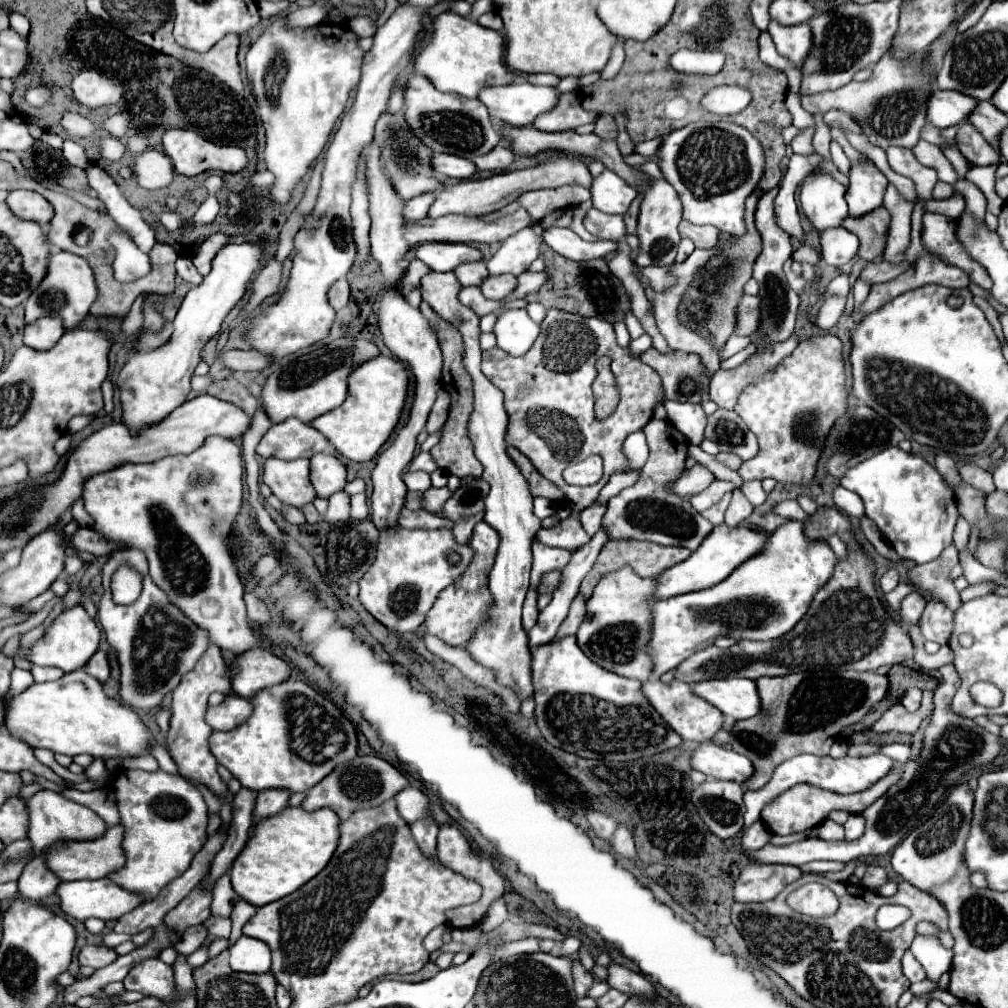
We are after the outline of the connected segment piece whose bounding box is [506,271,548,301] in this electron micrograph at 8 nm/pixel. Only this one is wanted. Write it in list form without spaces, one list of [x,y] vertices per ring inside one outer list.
[[[526,271],[518,277],[518,287],[516,291],[506,299],[506,301],[512,301],[512,299],[524,299],[526,295],[530,293],[536,293],[544,283],[548,281],[548,273],[546,271],[540,271],[540,273],[534,273],[534,271]]]

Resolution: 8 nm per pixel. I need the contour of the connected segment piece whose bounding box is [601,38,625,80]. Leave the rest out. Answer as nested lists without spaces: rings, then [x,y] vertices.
[[[620,38],[612,50],[610,61],[608,61],[606,67],[601,73],[602,79],[611,79],[615,77],[620,71],[623,62],[625,60],[624,42]]]

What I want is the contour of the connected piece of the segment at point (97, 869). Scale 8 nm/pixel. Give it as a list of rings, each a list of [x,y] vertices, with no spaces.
[[[122,825],[110,827],[104,837],[94,841],[68,841],[68,843],[56,843],[46,853],[46,865],[62,879],[62,881],[76,881],[76,879],[104,879],[110,873],[122,869],[122,863],[126,863],[124,849],[122,849],[122,837],[124,829]]]

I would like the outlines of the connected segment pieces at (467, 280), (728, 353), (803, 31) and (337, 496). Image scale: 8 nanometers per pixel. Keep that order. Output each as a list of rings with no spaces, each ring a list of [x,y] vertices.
[[[476,261],[476,263],[464,263],[460,265],[458,269],[454,269],[458,281],[464,285],[464,287],[480,287],[482,281],[490,275],[488,269],[486,269],[486,263],[484,261]]]
[[[732,335],[728,341],[726,341],[726,345],[724,345],[724,351],[720,351],[720,359],[724,361],[724,359],[728,359],[728,357],[732,357],[732,355],[736,355],[738,351],[742,351],[746,345],[748,345],[748,337],[740,337],[740,335]]]
[[[770,21],[768,33],[772,35],[776,49],[782,55],[786,55],[788,59],[792,59],[796,63],[796,67],[800,67],[804,57],[808,55],[810,47],[812,47],[810,25],[808,23],[802,23],[802,25],[778,25],[778,21]]]
[[[338,491],[328,499],[328,511],[324,519],[332,525],[346,523],[350,519],[350,495],[346,491]]]

